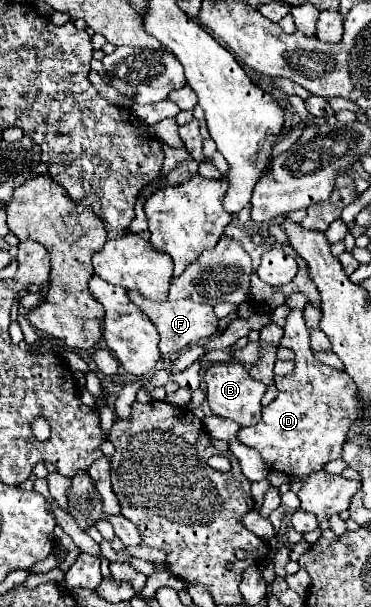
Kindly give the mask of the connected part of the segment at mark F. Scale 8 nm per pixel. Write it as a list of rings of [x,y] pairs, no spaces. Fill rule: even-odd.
[[[128,291],[128,297],[150,317],[150,321],[156,325],[158,335],[160,335],[160,353],[164,357],[178,353],[182,349],[186,349],[188,345],[194,345],[198,341],[204,341],[208,337],[212,337],[218,331],[218,317],[212,311],[212,305],[202,305],[202,303],[194,303],[194,301],[148,301],[146,297],[142,297],[136,291]]]

